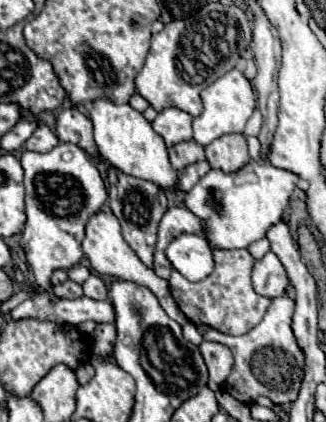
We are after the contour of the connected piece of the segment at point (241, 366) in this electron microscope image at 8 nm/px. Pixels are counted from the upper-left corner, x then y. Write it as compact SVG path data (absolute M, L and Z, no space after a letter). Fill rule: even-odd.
M285 294L281 298L275 298L269 310L265 312L263 320L243 336L229 336L215 328L209 328L205 332L203 336L205 340L225 344L233 352L235 364L233 364L233 372L225 382L225 392L229 392L233 398L245 404L253 404L259 396L267 396L279 406L295 402L299 386L303 382L303 350L299 350L299 344L295 342L295 334L291 330L293 310L295 310L295 300ZM263 348L267 348L265 360L263 354L259 354ZM277 354L283 354L283 364L279 364L281 360L277 360L279 358Z

